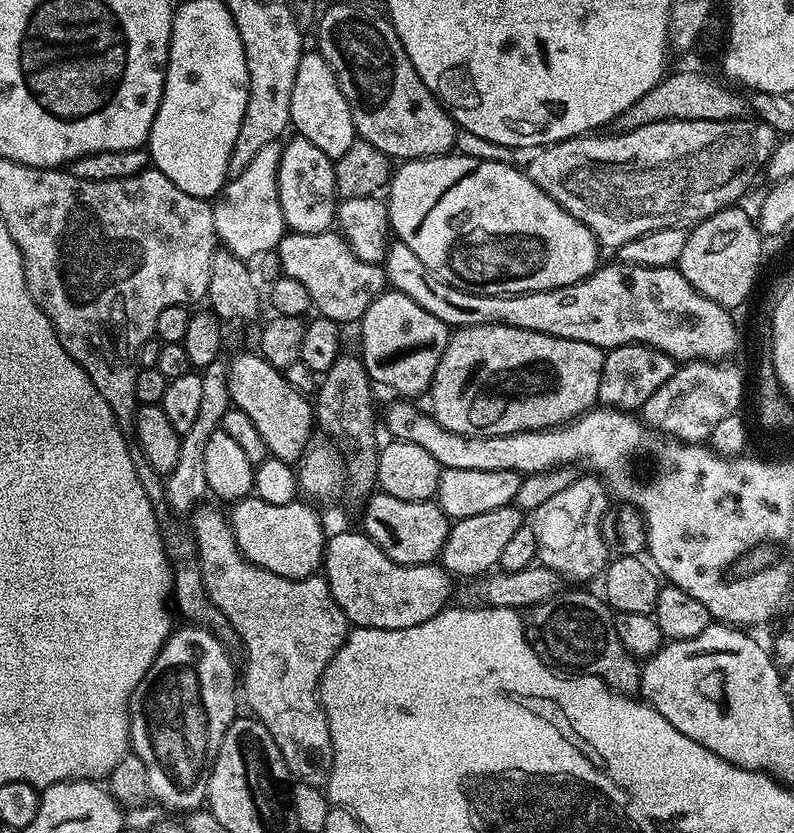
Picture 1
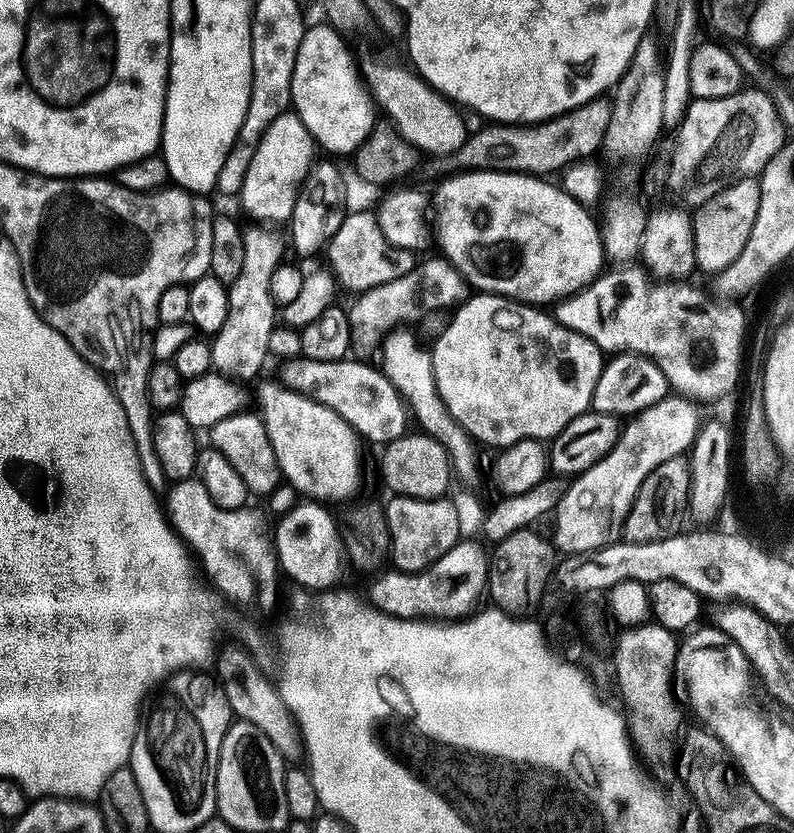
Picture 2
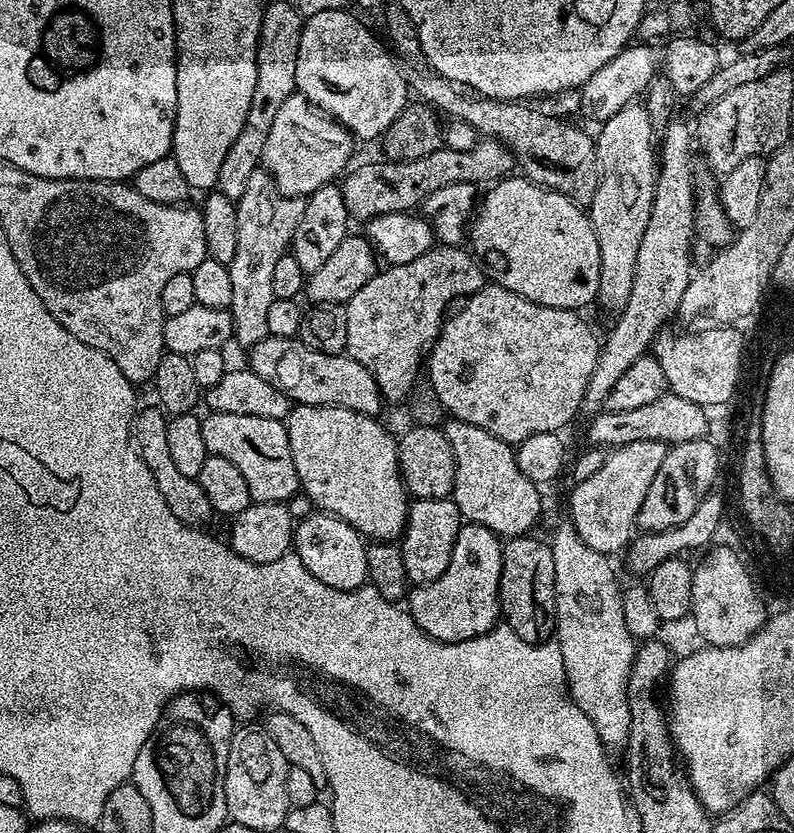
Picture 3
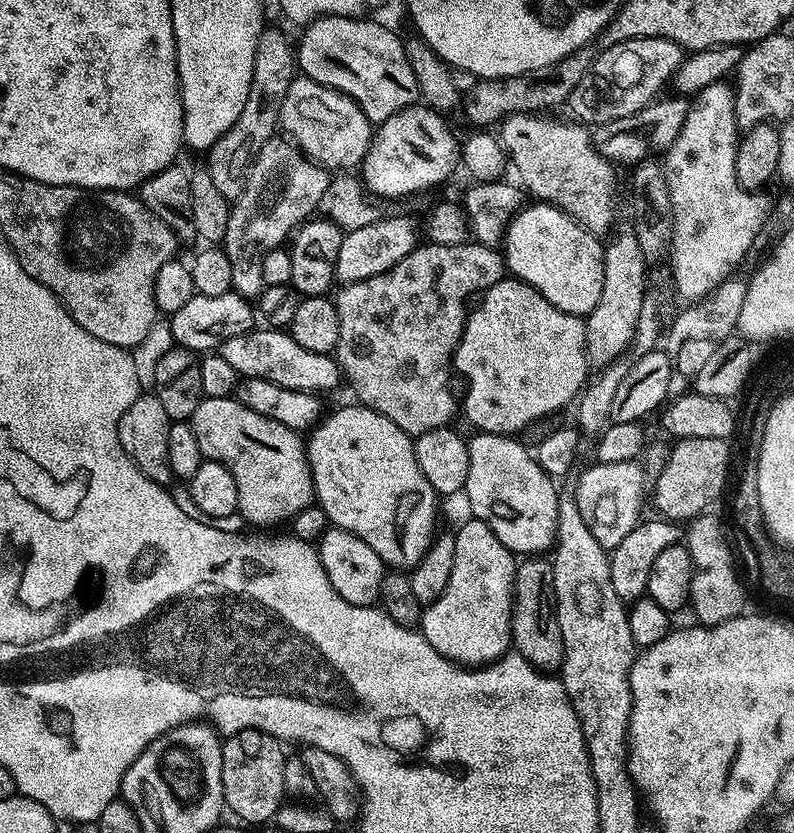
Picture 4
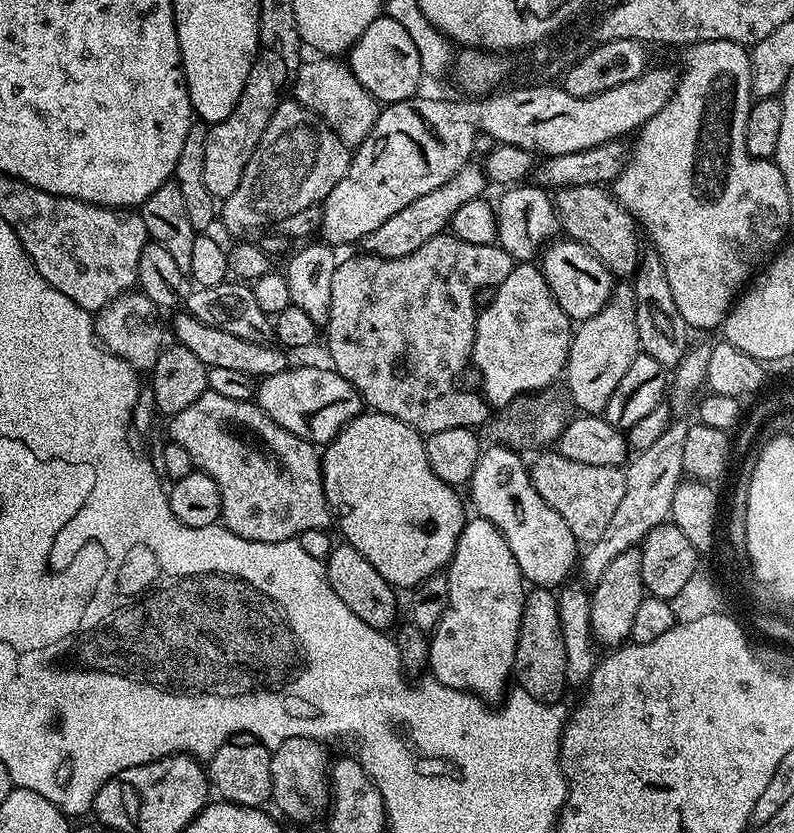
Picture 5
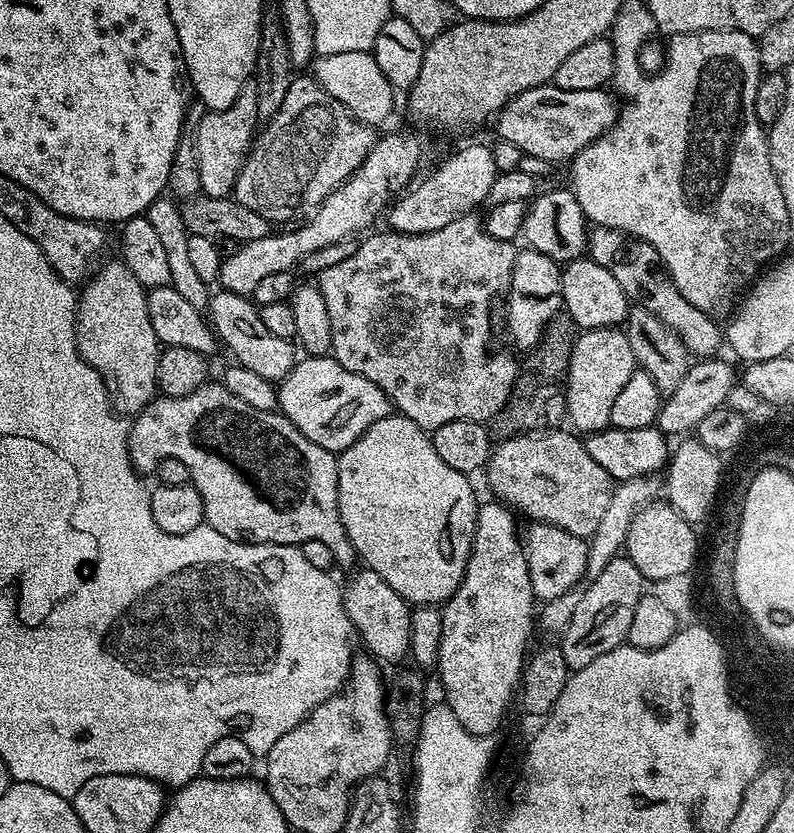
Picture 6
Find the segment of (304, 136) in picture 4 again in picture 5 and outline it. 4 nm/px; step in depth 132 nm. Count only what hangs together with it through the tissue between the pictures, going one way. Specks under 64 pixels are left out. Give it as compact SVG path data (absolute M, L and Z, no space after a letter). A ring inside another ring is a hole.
M316 58L301 63L294 81L295 100L304 108L309 108L335 132L342 143L358 146L370 134L374 122L380 116L381 105L358 82L347 63L336 58Z

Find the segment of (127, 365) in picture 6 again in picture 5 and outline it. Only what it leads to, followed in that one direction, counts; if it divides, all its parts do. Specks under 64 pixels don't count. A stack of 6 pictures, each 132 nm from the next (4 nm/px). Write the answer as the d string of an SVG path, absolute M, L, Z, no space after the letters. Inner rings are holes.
M133 290L125 292L123 296L118 299L112 300L94 316L94 327L96 330L96 338L108 349L113 352L118 358L122 358L130 367L137 370L151 370L156 365L156 360L161 354L162 349L165 347L164 332L166 336L166 328L160 325L161 313L158 311L156 305L150 302L150 298L146 298L143 292Z

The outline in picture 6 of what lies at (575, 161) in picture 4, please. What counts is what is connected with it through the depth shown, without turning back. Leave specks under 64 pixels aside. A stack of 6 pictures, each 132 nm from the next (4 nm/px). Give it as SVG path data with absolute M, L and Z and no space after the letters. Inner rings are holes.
M593 227L588 233L587 255L602 270L610 270L614 274L614 282L622 286L622 290L627 294L629 301L633 305L650 310L678 338L682 340L688 348L689 353L696 358L708 358L719 344L722 344L722 328L720 328L713 317L708 316L698 306L690 306L682 294L678 294L678 286L669 278L668 273L660 265L658 250L650 246L645 240L629 238L626 233L619 232L613 228Z

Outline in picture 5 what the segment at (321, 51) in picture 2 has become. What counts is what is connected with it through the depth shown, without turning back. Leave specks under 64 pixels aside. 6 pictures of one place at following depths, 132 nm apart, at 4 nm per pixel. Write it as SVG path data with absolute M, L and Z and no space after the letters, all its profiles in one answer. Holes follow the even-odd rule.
M385 14L377 16L374 22L370 22L370 26L366 26L366 30L347 53L346 63L358 82L362 82L364 89L381 105L411 100L421 91L422 73L417 47L405 27Z

